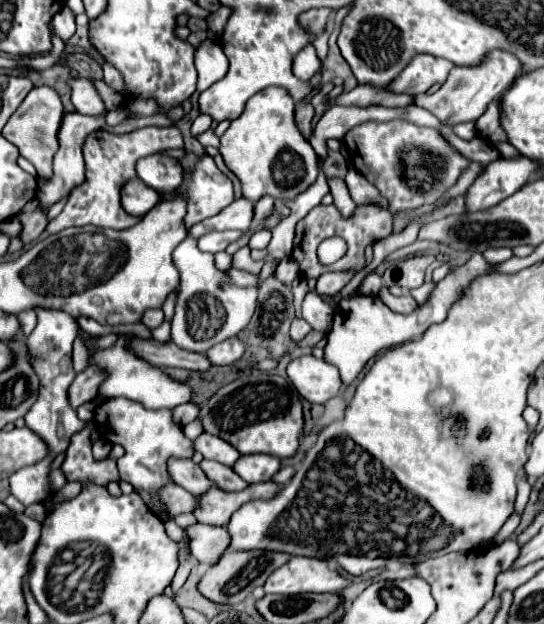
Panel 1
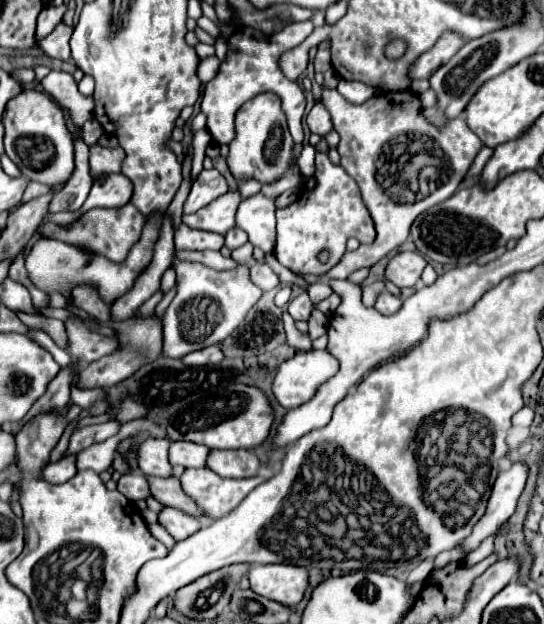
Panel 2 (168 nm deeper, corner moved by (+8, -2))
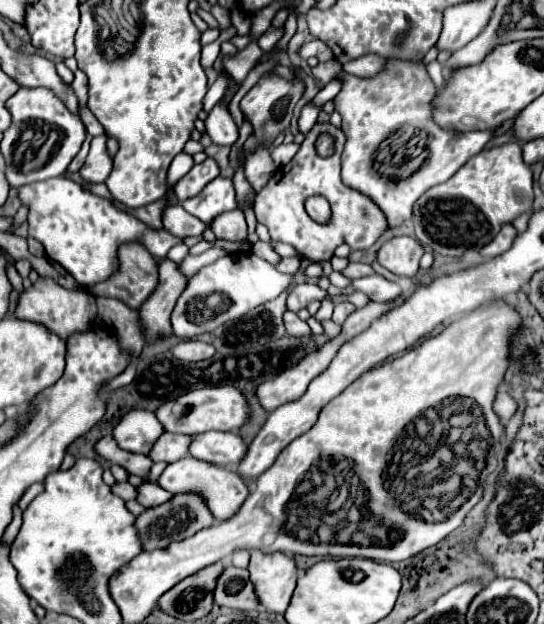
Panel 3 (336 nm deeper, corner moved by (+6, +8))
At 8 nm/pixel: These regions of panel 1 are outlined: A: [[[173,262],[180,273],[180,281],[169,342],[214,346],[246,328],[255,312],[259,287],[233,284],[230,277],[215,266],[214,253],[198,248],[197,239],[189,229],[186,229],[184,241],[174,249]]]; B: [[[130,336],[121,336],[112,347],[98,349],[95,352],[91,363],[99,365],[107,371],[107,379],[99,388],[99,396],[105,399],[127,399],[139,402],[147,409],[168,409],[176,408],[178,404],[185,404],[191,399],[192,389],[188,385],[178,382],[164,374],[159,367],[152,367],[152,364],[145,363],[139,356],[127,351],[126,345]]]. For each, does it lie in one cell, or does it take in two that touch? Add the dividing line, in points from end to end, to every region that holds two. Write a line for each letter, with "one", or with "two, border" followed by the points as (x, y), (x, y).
A: one
B: one

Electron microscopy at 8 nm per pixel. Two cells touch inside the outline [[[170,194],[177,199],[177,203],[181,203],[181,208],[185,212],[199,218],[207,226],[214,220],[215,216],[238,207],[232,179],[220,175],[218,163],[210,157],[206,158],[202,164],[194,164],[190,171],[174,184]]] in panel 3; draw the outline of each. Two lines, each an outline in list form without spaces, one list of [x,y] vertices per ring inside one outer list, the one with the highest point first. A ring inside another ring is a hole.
[[[208,157],[202,164],[194,164],[190,171],[174,184],[170,194],[177,199],[177,203],[181,203],[183,200],[199,194],[202,188],[206,187],[206,184],[219,175],[218,163],[213,158]]]
[[[217,176],[199,194],[181,202],[181,208],[193,217],[209,224],[215,216],[238,207],[237,195],[231,178]]]

